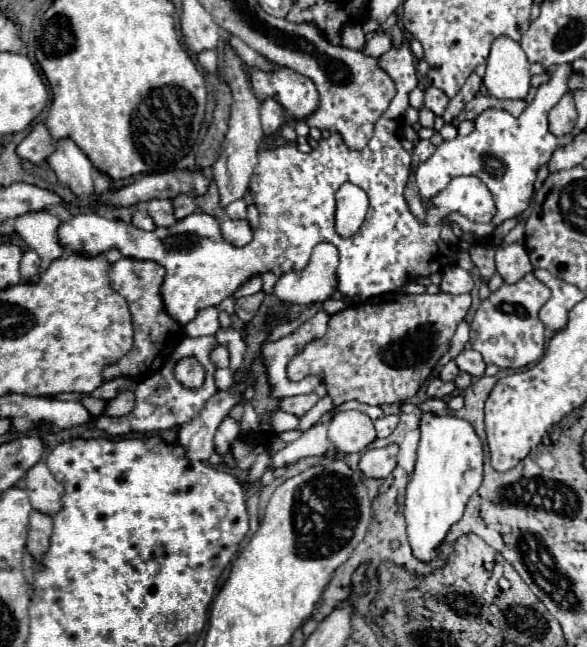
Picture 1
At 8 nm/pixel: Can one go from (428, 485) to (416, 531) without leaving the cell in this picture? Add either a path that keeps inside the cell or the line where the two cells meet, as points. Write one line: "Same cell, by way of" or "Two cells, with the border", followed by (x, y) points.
Same cell, by way of (423, 508)

